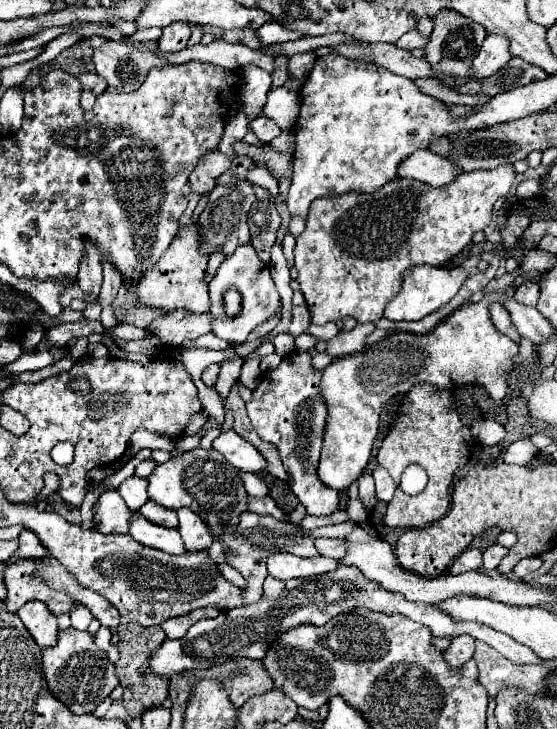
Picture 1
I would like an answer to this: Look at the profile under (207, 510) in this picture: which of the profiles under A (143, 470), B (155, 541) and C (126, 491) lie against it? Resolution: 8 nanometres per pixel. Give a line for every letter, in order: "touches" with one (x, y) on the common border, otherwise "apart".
A: touches (153, 471)
B: apart
C: touches (146, 488)

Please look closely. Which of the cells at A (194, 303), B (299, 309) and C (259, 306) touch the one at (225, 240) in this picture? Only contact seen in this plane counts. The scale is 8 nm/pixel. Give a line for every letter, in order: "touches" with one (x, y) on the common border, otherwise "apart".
A: touches (201, 242)
B: apart
C: touches (237, 247)

